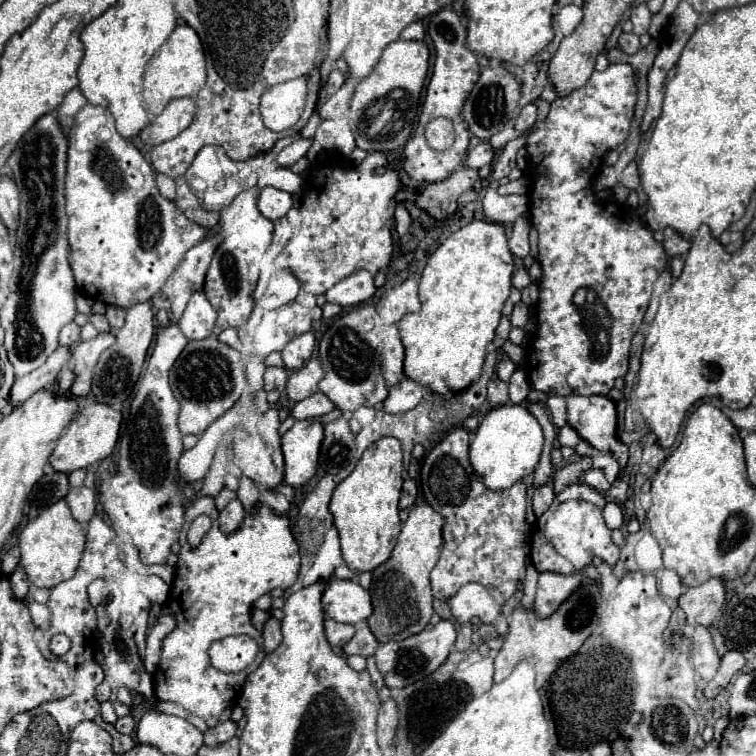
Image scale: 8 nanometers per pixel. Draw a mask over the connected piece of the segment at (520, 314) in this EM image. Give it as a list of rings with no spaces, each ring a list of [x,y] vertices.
[[[525,303],[515,305],[513,315],[511,315],[511,325],[513,325],[513,327],[525,327],[527,319],[529,319],[529,307],[527,307]]]

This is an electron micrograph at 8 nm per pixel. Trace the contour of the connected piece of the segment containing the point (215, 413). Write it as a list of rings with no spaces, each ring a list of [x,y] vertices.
[[[215,335],[207,339],[193,339],[185,345],[183,353],[177,357],[169,373],[169,383],[175,399],[181,405],[179,429],[183,435],[201,435],[211,421],[221,417],[227,409],[235,405],[247,387],[247,373],[243,373],[241,353]]]

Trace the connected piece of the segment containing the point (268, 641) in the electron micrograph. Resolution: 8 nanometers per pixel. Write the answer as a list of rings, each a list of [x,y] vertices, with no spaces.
[[[269,615],[269,619],[265,621],[265,627],[263,627],[263,649],[265,649],[265,653],[275,651],[281,641],[281,623],[273,615]]]

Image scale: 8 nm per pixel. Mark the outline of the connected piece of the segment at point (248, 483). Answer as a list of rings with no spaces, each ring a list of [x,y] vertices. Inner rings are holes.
[[[241,477],[241,485],[239,485],[239,491],[237,491],[237,499],[243,503],[245,511],[251,515],[255,513],[257,505],[259,505],[259,489],[255,487],[255,483],[247,477]]]

